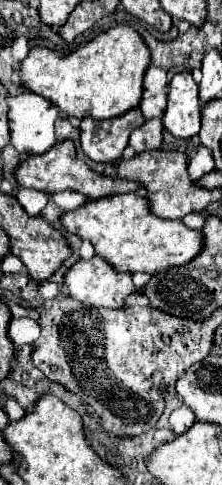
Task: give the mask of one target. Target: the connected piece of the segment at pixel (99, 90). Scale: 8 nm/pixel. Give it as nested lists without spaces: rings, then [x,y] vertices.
[[[121,24],[121,26],[115,26],[115,28],[99,34],[95,40],[91,40],[83,48],[75,50],[73,54],[61,54],[55,50],[43,48],[43,46],[33,46],[29,50],[27,58],[19,64],[17,76],[19,76],[23,88],[47,98],[65,116],[75,116],[75,118],[89,116],[95,120],[105,120],[105,118],[115,118],[139,104],[143,74],[145,74],[147,66],[149,66],[149,48],[145,46],[143,38],[131,26]]]

